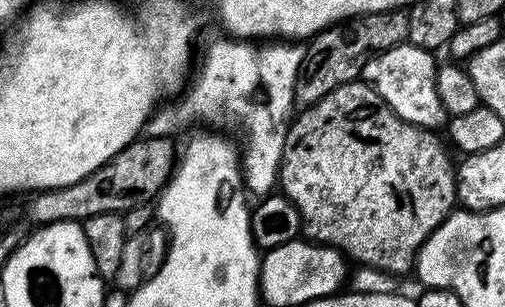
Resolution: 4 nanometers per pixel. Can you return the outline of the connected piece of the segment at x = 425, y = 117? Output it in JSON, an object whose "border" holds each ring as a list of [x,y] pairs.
{"border":[[[407,42],[399,44],[372,57],[364,65],[363,79],[380,95],[381,100],[407,124],[414,124],[421,128],[436,130],[445,123],[443,111],[428,112],[428,103],[433,103],[436,95],[436,70],[438,60],[427,48],[419,48]]]}

